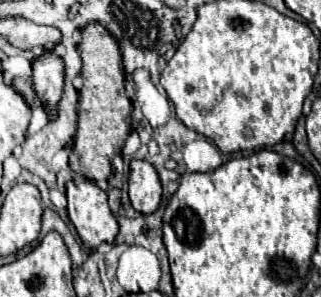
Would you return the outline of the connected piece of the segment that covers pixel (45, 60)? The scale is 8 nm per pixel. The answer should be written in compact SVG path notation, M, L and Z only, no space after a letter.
M45 51L33 59L33 85L35 93L41 103L49 109L49 117L53 115L51 109L61 99L63 91L63 59L57 57L53 51Z

